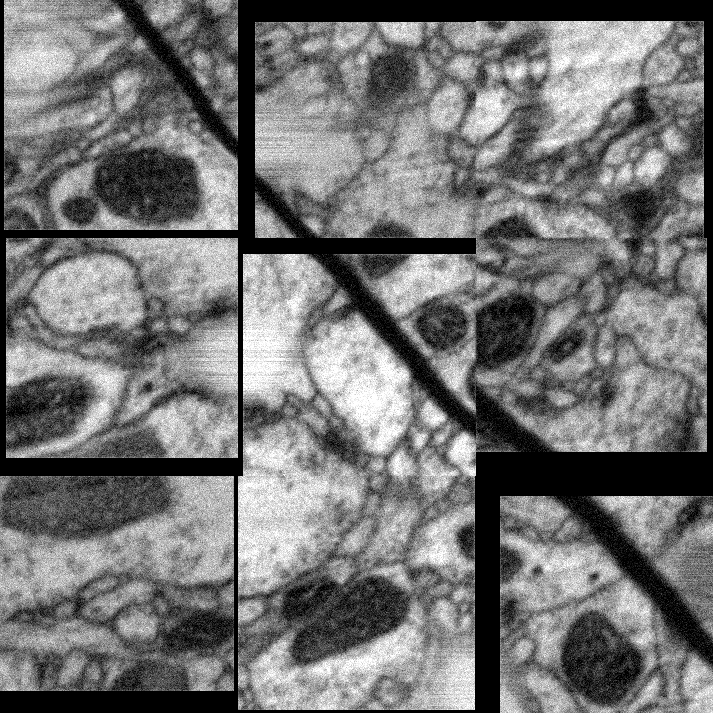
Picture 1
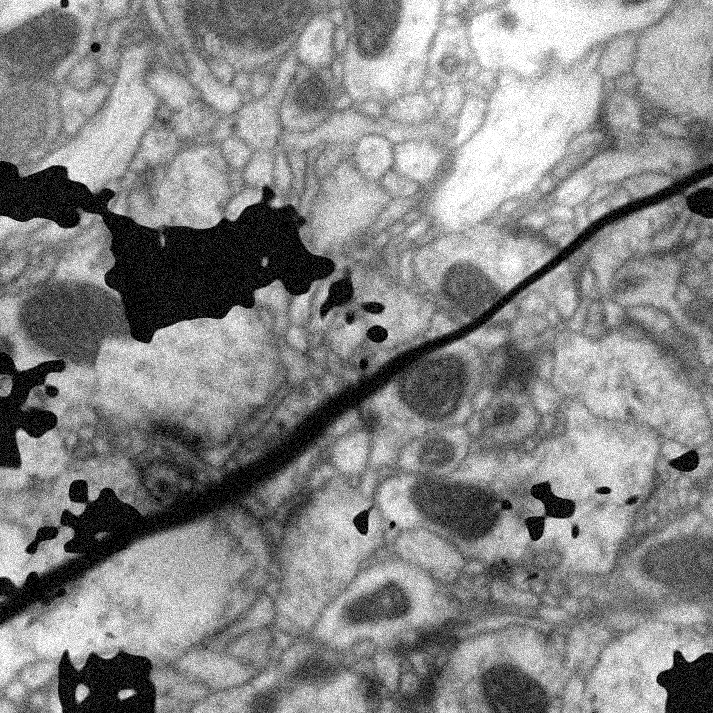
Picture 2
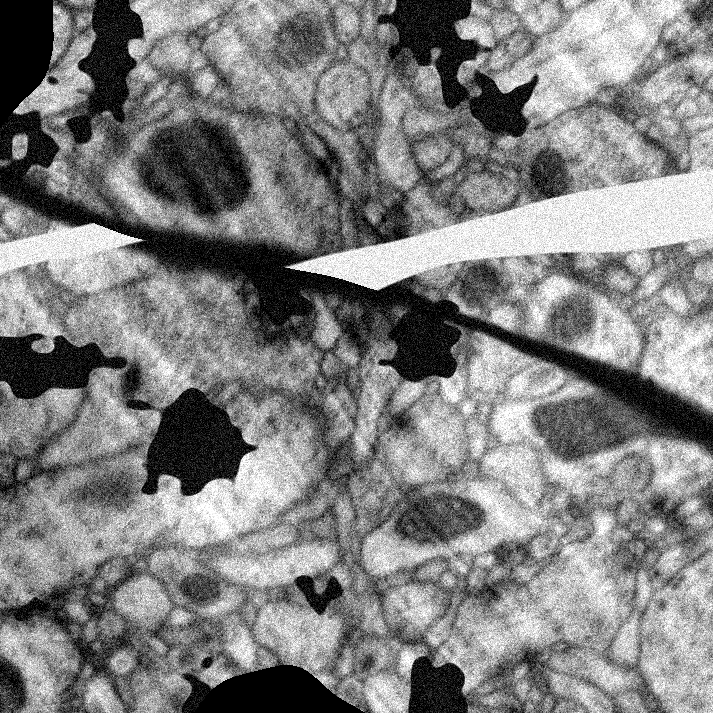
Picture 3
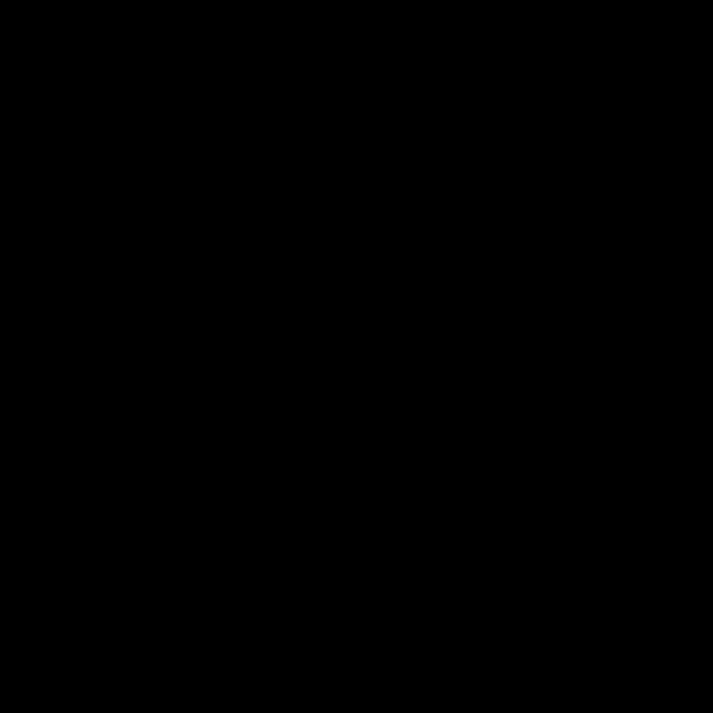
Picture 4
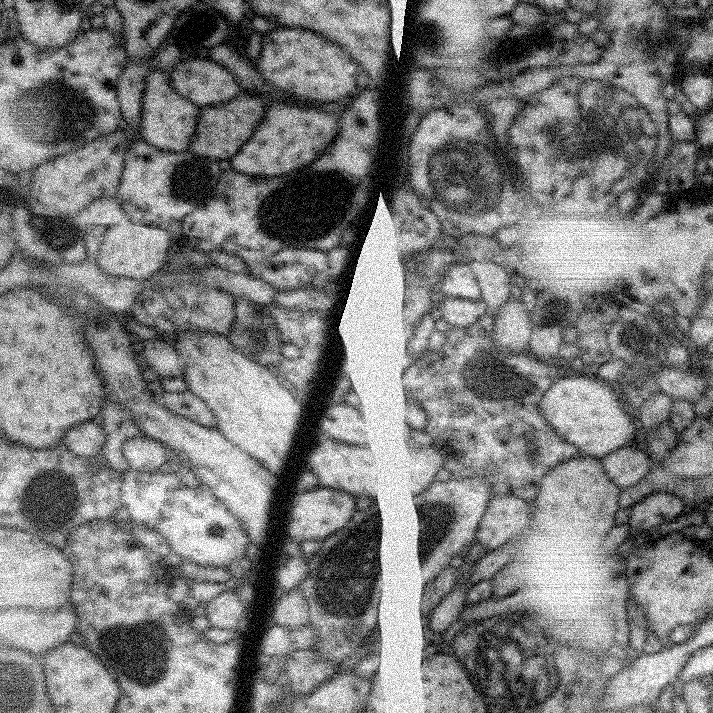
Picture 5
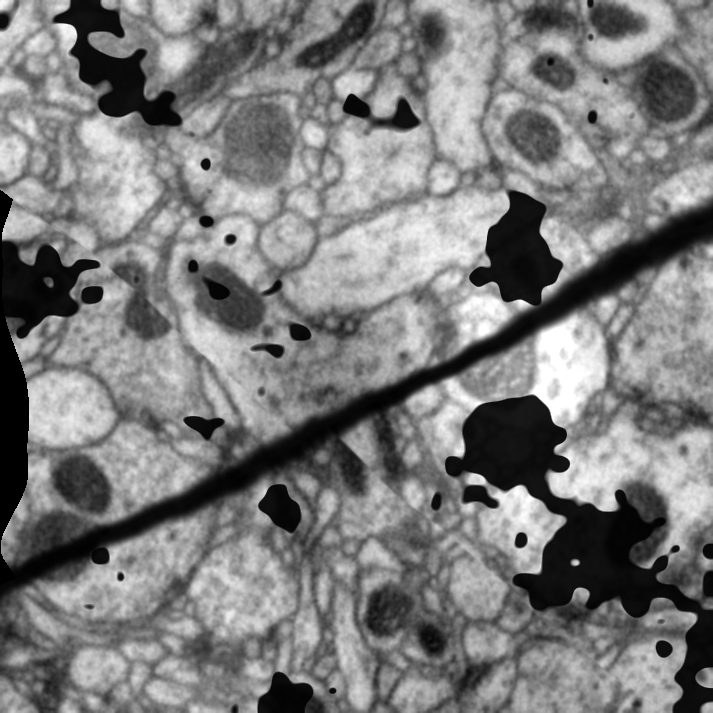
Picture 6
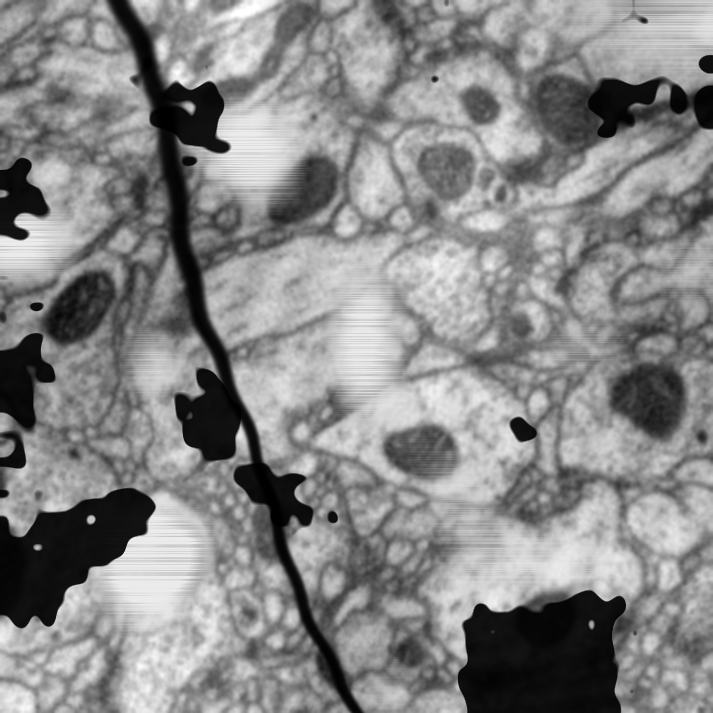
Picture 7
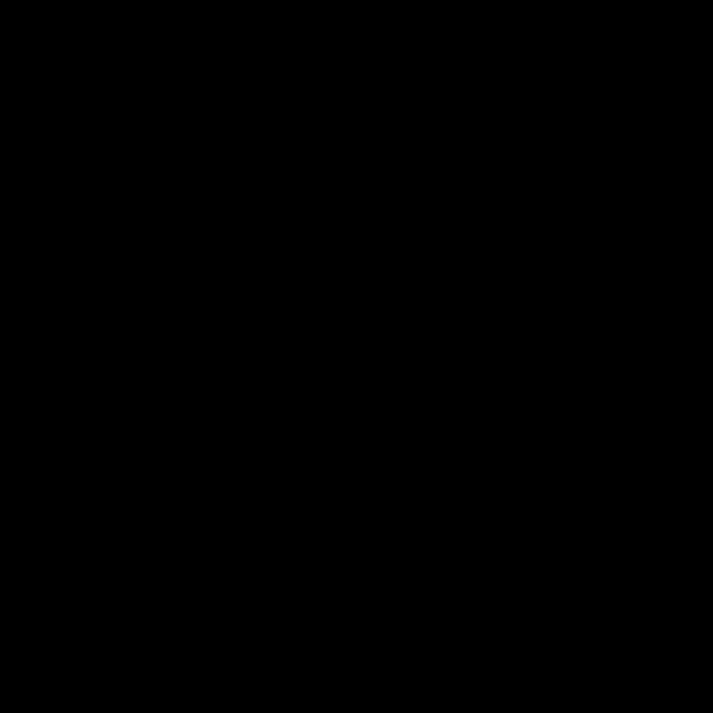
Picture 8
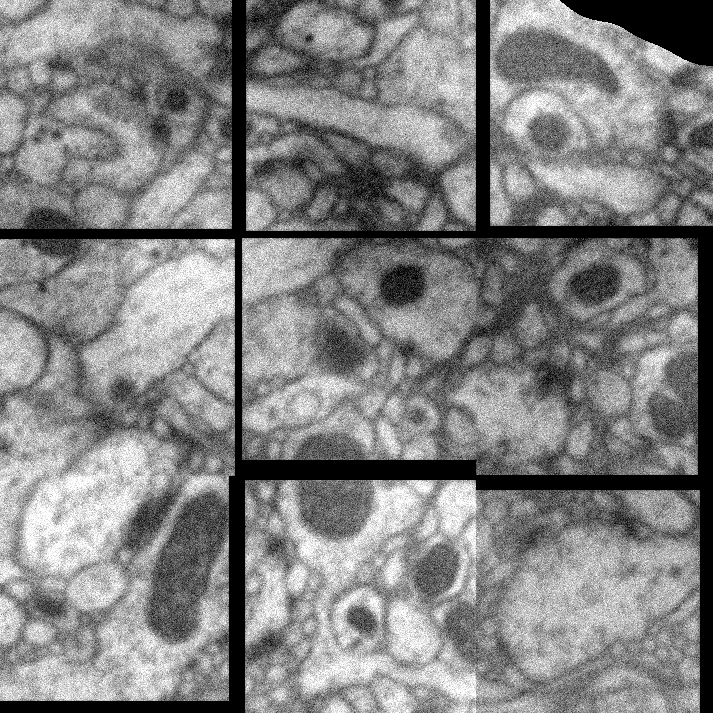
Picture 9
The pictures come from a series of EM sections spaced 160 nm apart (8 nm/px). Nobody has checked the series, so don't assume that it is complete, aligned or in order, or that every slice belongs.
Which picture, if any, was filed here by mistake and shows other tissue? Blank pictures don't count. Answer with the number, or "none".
5

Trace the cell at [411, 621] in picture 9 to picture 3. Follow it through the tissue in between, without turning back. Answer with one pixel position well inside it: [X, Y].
[516, 464]

